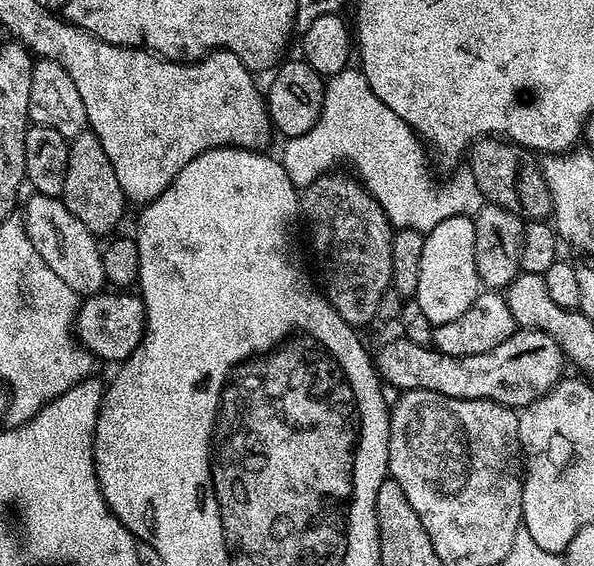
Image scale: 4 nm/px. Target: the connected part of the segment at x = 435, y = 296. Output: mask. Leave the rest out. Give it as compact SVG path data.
M461 215L445 217L445 221L430 224L423 240L425 249L421 249L421 273L417 277L413 302L421 305L421 313L429 317L432 325L457 321L457 317L461 317L461 313L465 313L481 293L475 256L477 233L474 218Z

